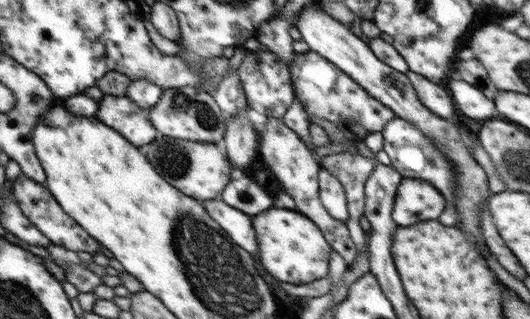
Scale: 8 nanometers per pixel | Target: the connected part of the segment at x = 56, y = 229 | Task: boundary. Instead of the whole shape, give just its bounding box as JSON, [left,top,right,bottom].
[16,179,102,253]

